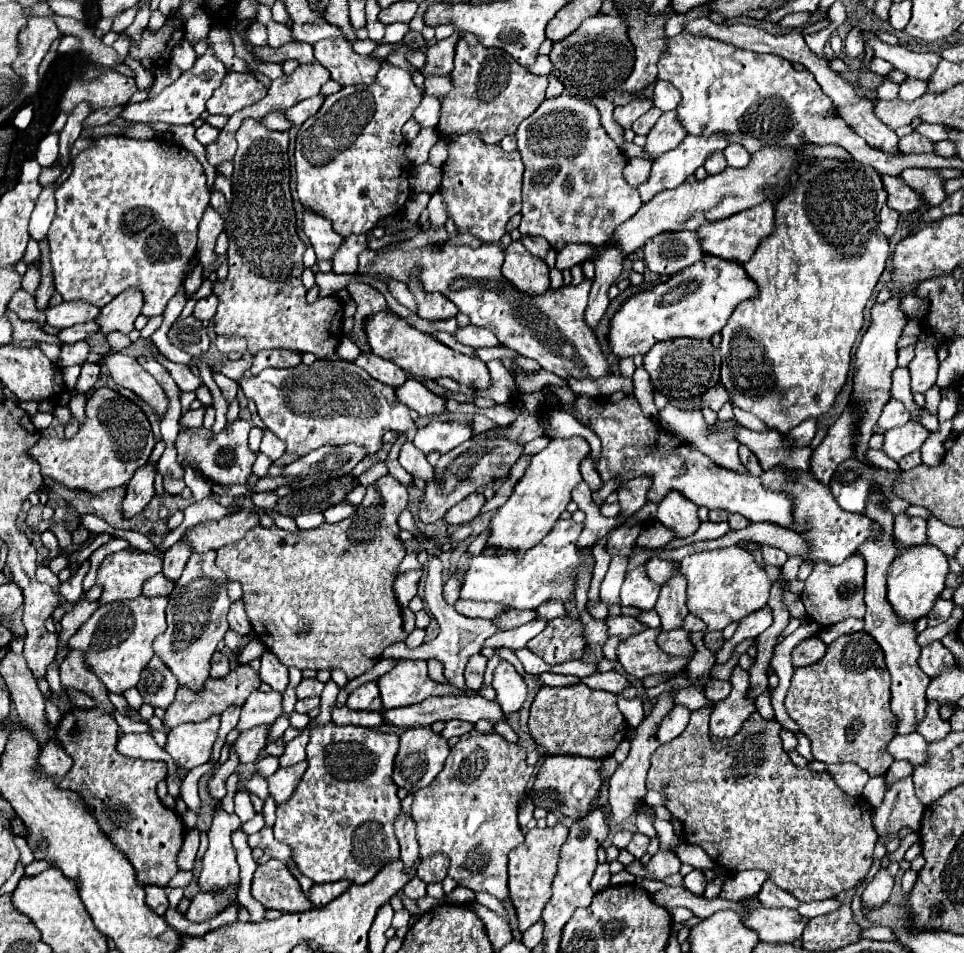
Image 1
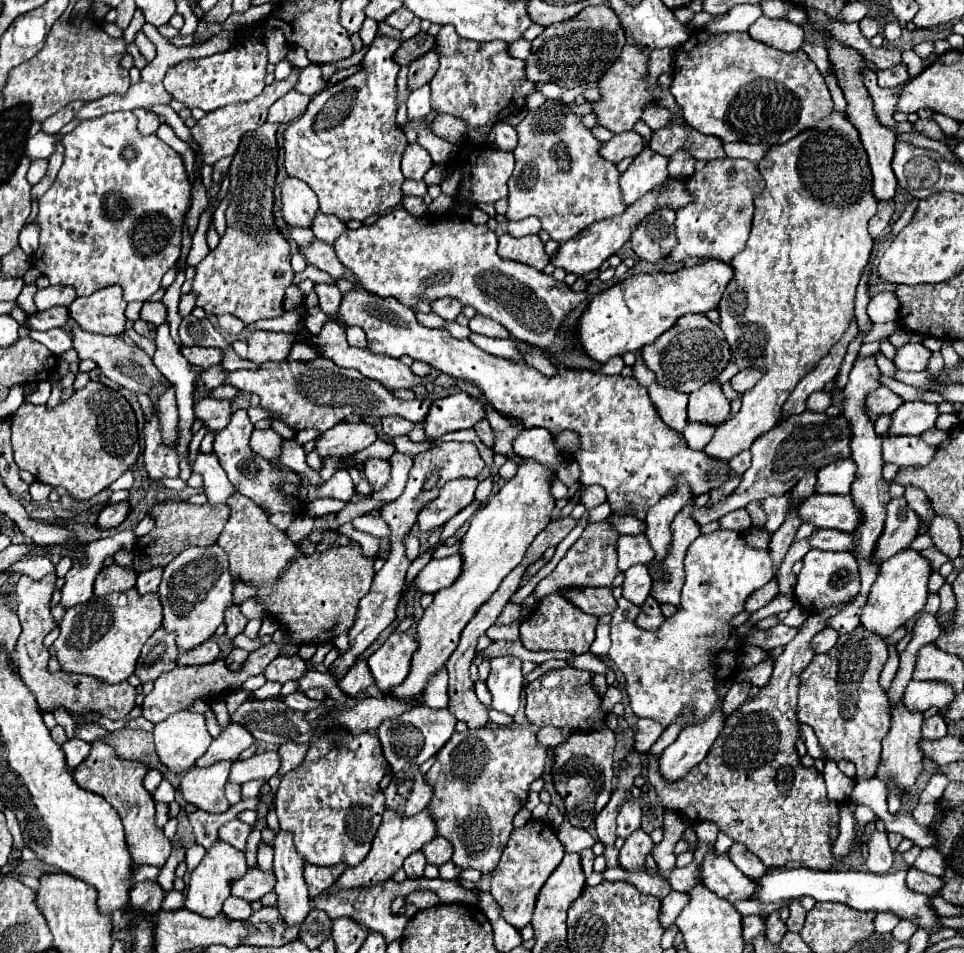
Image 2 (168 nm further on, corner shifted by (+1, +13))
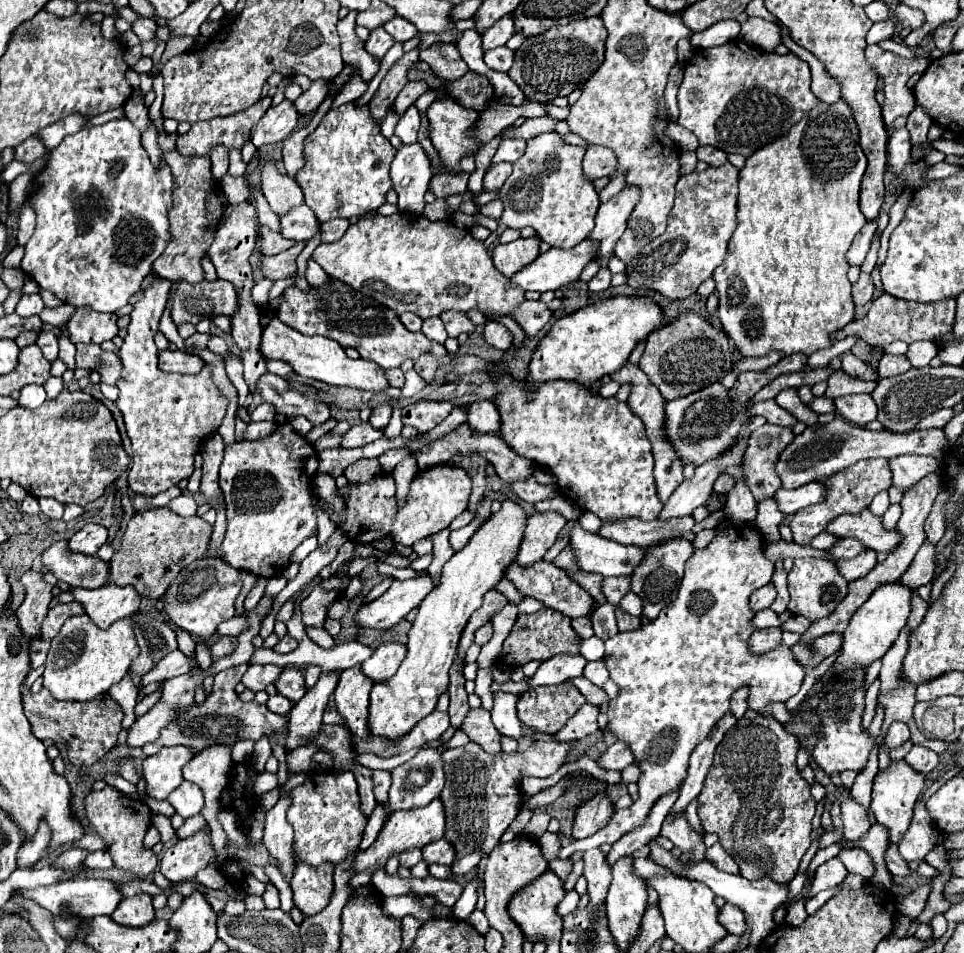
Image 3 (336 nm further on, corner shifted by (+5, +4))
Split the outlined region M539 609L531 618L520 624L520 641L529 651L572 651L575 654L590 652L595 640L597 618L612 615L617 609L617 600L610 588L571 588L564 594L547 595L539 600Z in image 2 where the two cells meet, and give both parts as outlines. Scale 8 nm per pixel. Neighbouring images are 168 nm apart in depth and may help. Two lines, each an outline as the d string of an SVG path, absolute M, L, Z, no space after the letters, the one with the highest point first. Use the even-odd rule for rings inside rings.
M584 587L571 588L565 591L568 601L579 607L580 611L587 614L601 617L602 615L612 615L617 609L617 600L613 597L610 588L605 587Z
M565 594L547 595L539 600L539 609L531 618L520 624L520 641L529 651L572 651L575 654L590 652L595 640L598 617L580 611L566 599Z

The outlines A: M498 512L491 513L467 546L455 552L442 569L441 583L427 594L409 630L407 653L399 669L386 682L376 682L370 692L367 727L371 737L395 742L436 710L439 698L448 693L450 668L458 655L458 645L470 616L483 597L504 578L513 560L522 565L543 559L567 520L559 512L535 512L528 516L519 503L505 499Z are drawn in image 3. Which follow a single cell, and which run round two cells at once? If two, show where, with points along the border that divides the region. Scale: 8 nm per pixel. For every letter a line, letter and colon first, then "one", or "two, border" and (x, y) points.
A: two, border (528, 516), (517, 551), (517, 558)

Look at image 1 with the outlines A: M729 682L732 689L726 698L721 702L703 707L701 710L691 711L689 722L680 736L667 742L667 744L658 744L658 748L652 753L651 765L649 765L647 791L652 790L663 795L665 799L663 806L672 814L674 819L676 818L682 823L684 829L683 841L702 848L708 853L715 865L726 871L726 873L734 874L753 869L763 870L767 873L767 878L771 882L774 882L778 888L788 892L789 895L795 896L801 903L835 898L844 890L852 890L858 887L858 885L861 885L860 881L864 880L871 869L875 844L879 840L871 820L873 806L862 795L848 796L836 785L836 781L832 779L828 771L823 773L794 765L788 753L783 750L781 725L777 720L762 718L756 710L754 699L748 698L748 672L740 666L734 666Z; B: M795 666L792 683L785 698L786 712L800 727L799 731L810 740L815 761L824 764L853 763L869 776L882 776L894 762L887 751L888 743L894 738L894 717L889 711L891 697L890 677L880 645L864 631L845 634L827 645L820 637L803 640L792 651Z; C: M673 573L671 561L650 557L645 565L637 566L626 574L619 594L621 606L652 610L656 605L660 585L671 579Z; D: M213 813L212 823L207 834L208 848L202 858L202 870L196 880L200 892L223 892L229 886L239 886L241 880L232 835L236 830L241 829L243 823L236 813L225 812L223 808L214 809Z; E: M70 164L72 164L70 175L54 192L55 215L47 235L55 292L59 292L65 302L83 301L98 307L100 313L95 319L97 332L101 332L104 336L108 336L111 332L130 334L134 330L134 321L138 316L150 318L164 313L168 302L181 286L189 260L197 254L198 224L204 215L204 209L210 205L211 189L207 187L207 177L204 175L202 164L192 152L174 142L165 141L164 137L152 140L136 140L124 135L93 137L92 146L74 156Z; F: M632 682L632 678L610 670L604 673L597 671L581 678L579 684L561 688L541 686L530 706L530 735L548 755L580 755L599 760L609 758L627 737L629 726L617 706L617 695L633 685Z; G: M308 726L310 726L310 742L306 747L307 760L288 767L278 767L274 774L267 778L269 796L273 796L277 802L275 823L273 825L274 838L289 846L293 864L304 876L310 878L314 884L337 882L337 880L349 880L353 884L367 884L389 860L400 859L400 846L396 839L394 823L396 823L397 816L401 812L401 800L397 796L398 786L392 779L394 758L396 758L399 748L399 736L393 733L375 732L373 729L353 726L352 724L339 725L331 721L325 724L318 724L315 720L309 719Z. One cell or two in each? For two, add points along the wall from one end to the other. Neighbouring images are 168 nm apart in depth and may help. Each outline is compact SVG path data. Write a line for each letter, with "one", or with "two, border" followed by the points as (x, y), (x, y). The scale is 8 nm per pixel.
A: two, border (712, 705), (708, 716), (708, 736), (714, 742), (734, 735), (739, 727), (756, 712)
B: two, border (827, 645), (825, 653), (818, 661), (795, 668)
C: two, border (645, 565), (644, 573), (659, 585)
D: one
E: two, border (99, 308), (127, 287), (134, 287), (143, 299), (140, 305), (141, 314)
F: two, border (580, 683), (584, 683), (590, 688), (611, 691), (617, 694)
G: two, border (307, 760), (306, 770), (301, 775), (293, 791), (286, 799), (277, 804)

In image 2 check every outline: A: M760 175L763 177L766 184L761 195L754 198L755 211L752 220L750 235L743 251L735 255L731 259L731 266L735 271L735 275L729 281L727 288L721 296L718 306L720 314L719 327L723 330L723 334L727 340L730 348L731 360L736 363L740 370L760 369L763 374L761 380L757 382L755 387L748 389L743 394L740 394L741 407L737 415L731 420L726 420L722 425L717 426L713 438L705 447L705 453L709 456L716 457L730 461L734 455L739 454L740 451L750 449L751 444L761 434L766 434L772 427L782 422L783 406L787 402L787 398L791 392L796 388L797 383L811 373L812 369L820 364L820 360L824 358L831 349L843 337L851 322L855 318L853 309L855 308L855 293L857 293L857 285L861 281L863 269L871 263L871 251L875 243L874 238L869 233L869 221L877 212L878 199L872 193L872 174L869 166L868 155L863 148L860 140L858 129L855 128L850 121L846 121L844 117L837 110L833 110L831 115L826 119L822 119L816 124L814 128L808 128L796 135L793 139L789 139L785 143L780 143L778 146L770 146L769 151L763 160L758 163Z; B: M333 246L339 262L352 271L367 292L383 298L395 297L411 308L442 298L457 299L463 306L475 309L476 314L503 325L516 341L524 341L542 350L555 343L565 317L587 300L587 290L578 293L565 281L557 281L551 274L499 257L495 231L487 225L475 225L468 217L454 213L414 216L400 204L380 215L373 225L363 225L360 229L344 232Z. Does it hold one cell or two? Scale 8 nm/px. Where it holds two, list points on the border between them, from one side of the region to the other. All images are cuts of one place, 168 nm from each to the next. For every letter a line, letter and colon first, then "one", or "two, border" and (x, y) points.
A: one
B: one

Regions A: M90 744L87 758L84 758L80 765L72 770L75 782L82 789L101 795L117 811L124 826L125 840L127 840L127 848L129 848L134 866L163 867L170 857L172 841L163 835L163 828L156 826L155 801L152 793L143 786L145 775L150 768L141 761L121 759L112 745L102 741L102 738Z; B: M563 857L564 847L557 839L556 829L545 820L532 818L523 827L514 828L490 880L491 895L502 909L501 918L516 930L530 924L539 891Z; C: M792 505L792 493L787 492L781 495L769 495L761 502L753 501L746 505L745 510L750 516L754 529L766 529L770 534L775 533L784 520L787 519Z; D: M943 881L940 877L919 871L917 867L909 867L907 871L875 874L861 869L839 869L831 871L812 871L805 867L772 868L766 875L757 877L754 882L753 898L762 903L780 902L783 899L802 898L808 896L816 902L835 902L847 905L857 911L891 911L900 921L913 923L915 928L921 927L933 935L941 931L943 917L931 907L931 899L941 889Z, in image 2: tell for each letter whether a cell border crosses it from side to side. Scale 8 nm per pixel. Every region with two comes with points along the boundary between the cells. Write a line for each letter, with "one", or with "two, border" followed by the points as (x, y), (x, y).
A: one
B: one
C: two, border (760, 502), (759, 505), (766, 517), (763, 522), (765, 528)
D: two, border (906, 871), (905, 882), (910, 888), (932, 896)

